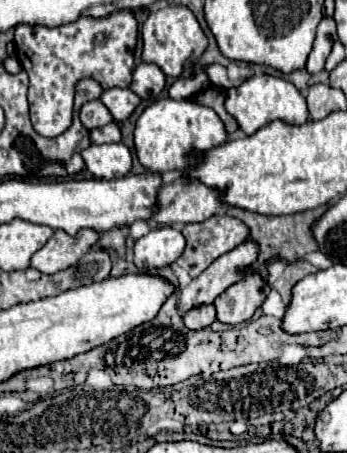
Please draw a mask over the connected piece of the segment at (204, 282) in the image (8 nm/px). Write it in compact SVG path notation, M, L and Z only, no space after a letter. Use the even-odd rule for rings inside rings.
M247 240L237 246L229 254L215 260L205 272L201 272L189 286L179 290L179 306L181 314L189 312L189 308L197 308L201 304L213 304L213 300L227 290L231 284L243 278L241 268L247 268L257 262L257 244Z

